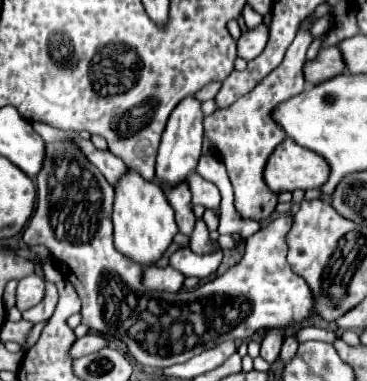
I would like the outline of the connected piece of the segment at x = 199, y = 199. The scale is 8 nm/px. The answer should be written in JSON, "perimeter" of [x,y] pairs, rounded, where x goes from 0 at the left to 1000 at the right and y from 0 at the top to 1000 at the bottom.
{"perimeter":[[[526,454],[515,459],[515,491],[520,491],[520,507],[526,507],[526,538],[553,538],[564,549],[591,549],[597,543],[597,528],[602,528],[602,512],[597,512],[597,496],[559,475],[548,459]]]}

